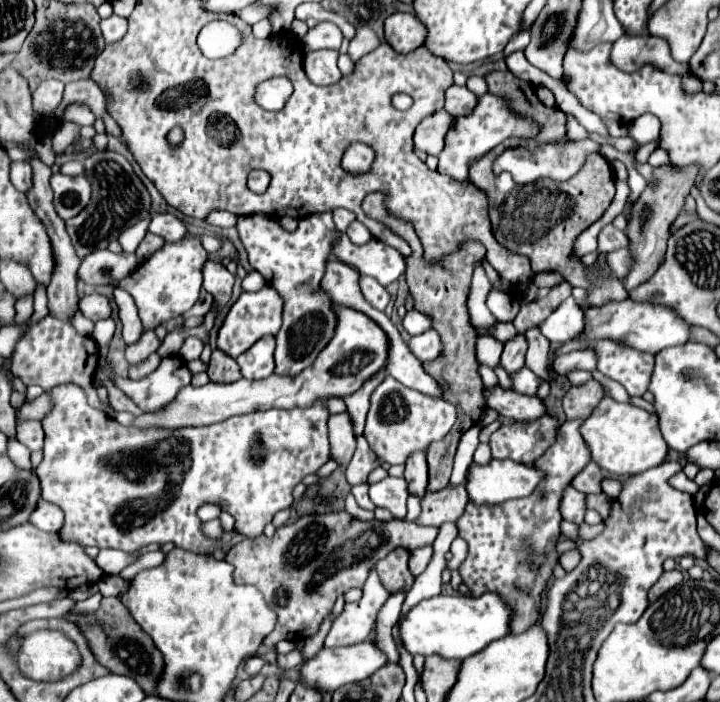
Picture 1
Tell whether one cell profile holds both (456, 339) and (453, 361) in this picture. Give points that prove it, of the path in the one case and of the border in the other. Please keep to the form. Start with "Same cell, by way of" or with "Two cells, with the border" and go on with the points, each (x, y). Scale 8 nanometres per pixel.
Same cell, by way of (452, 357)

